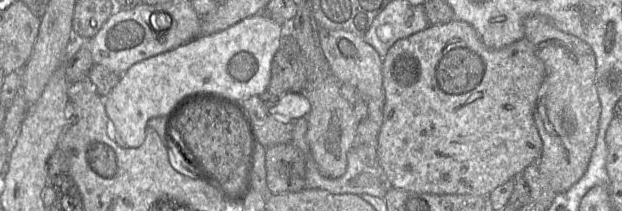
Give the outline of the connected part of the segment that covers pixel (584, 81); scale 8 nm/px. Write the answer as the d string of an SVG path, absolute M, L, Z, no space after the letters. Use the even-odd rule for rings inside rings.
M531 16L524 21L524 35L531 42L545 65L545 78L538 91L534 121L543 147L538 166L558 194L569 190L585 174L596 145L601 103L596 87L596 57L589 44L576 36L558 30L544 16Z

